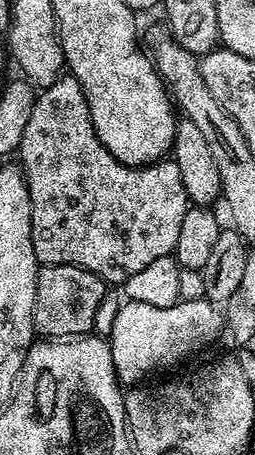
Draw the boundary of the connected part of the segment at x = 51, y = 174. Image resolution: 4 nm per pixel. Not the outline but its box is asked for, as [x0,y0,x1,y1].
[18,75,189,287]

